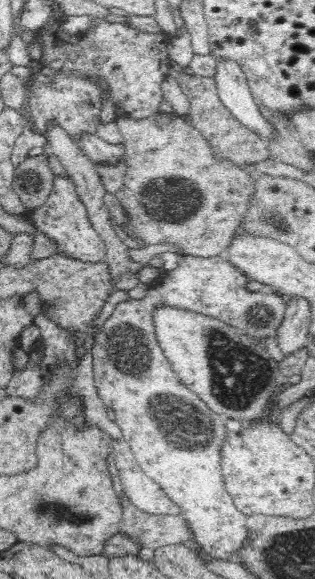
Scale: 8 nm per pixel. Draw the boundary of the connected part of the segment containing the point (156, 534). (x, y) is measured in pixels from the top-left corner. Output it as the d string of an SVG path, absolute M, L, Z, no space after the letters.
M124 492L120 496L123 515L118 532L131 536L141 547L156 550L158 547L193 539L193 533L190 533L189 525L181 514L151 515L131 504Z

